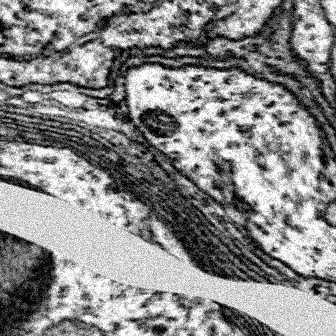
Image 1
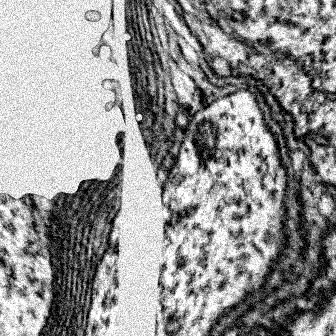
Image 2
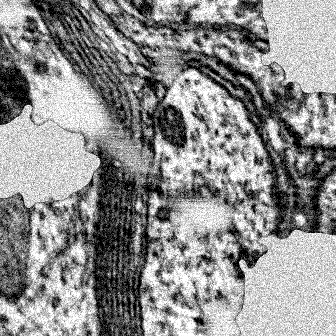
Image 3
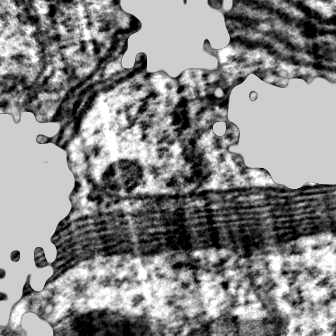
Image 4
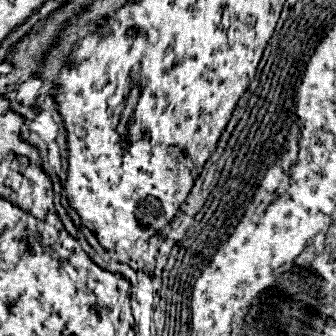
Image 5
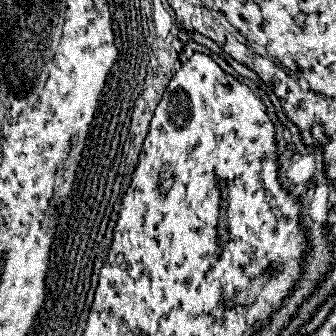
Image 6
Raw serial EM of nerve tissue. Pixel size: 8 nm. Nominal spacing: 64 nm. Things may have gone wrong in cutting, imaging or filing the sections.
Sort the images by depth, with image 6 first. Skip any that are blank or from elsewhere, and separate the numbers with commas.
6, 5, 4, 3, 2, 1

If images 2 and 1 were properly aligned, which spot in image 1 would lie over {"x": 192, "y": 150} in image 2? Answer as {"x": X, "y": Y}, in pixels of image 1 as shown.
{"x": 157, "y": 139}

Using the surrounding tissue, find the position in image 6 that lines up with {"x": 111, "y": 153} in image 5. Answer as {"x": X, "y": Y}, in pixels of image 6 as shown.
{"x": 228, "y": 169}

